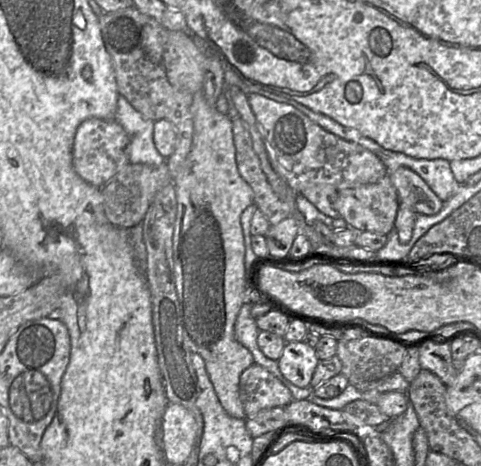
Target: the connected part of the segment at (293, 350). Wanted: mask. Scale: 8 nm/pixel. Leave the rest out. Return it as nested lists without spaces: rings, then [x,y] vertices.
[[[304,341],[286,342],[277,360],[282,375],[299,388],[309,387],[318,362],[315,348]]]

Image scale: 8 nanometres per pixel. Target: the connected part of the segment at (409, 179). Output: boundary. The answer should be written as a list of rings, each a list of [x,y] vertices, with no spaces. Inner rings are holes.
[[[399,167],[389,171],[389,176],[396,189],[399,204],[405,204],[416,213],[424,215],[435,215],[442,209],[443,201],[413,170]]]

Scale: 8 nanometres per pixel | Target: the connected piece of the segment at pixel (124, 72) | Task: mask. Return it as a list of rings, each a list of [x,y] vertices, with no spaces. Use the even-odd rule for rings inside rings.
[[[135,6],[114,12],[105,12],[99,17],[99,25],[104,46],[111,57],[118,93],[125,97],[132,107],[146,118],[153,121],[165,119],[175,127],[175,150],[166,159],[173,180],[191,150],[194,134],[191,107],[194,95],[203,92],[206,57],[194,44],[191,33],[169,30],[154,18],[141,13]]]

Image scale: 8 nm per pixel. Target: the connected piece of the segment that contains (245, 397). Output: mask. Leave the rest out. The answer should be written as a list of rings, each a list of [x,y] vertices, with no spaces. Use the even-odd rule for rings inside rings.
[[[256,363],[242,372],[239,389],[246,416],[254,416],[265,408],[285,407],[293,401],[291,391]]]

